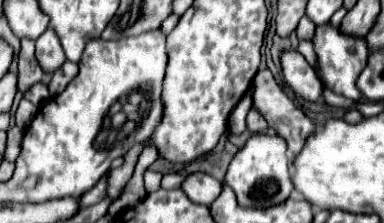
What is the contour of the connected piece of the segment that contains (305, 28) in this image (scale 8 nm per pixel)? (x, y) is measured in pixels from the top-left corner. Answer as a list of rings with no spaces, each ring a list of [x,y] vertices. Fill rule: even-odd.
[[[304,16],[296,28],[296,34],[298,38],[306,38],[306,40],[312,40],[312,34],[314,34],[314,28],[316,24],[312,24],[312,20],[308,20],[308,16]]]

